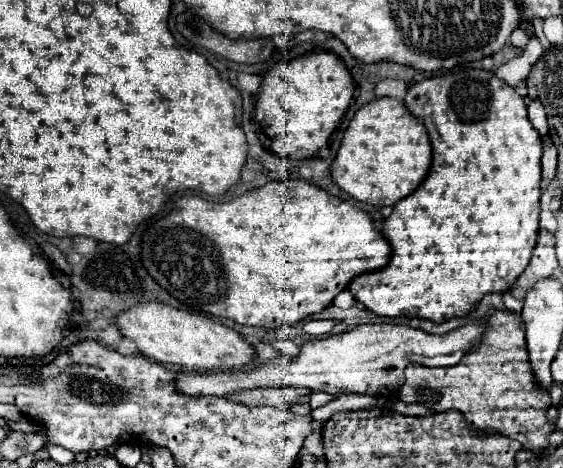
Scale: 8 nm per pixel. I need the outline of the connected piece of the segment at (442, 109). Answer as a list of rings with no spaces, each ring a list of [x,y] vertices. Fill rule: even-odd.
[[[486,70],[450,72],[450,74],[442,74],[442,76],[424,78],[420,82],[412,82],[408,86],[406,96],[404,96],[404,106],[428,130],[430,144],[432,144],[432,166],[430,166],[430,172],[424,178],[424,182],[410,196],[396,202],[392,214],[382,222],[382,234],[384,234],[384,238],[388,240],[388,244],[392,248],[388,264],[384,268],[380,268],[380,270],[364,272],[364,274],[356,276],[350,282],[348,290],[352,292],[352,296],[358,302],[362,302],[374,314],[380,314],[380,316],[408,316],[408,318],[418,316],[418,318],[426,318],[426,320],[432,320],[432,322],[440,324],[440,322],[452,318],[452,316],[464,316],[470,310],[474,310],[476,302],[484,294],[506,292],[514,284],[514,280],[524,272],[524,268],[528,266],[532,250],[536,246],[536,238],[538,238],[538,218],[540,218],[540,199],[542,195],[541,158],[543,143],[541,137],[538,136],[538,132],[534,130],[534,126],[528,120],[524,98],[512,86],[508,86],[504,80],[500,80],[498,76],[494,76],[492,72],[486,72]]]

